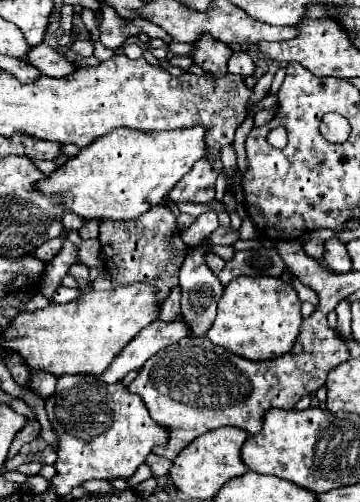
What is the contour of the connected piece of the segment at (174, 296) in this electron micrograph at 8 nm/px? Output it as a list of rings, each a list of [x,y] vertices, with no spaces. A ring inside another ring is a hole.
[[[180,287],[172,289],[168,301],[164,301],[164,305],[162,305],[158,319],[160,321],[176,321],[178,315],[180,315]]]

